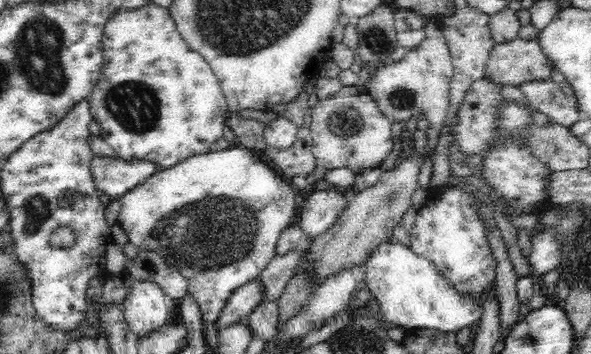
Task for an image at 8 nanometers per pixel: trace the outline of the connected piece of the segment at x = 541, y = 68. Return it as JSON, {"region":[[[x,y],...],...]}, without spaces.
{"region":[[[517,38],[491,48],[484,77],[501,86],[517,87],[528,81],[551,79],[553,69],[554,64],[535,38]]]}

